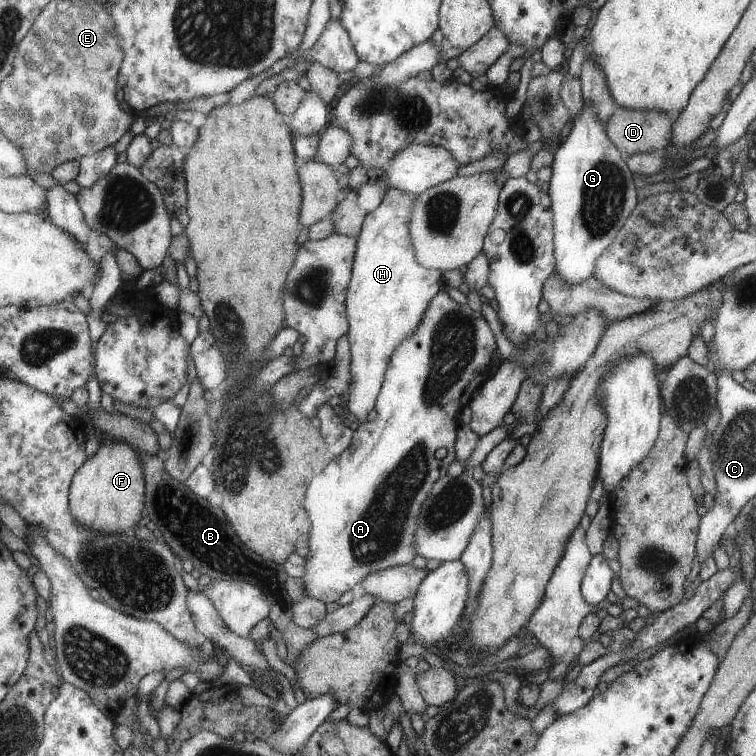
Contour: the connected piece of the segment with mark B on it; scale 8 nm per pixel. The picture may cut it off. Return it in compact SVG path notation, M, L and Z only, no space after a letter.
M141 453L141 462L144 462L145 514L150 522L157 526L163 541L167 542L166 545L177 558L189 560L193 569L200 574L206 574L210 580L223 581L229 577L262 588L271 605L267 616L279 622L281 640L287 651L283 662L293 666L300 652L317 636L311 629L298 627L289 618L293 602L283 587L287 574L282 565L266 561L249 550L239 540L220 507L213 506L207 499L194 495L183 483L169 476L161 455Z

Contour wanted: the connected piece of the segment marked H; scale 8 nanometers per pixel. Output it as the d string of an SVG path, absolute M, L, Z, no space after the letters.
M387 188L383 200L364 216L360 231L356 237L355 260L352 262L351 280L348 282L344 309L348 319L348 332L345 334L350 348L350 387L348 401L343 405L349 415L362 419L375 408L373 402L378 397L384 380L384 370L388 366L391 354L401 341L408 340L419 326L428 302L441 290L441 271L428 269L416 261L412 245L411 232L408 230L412 208L416 196L401 192L396 188Z

